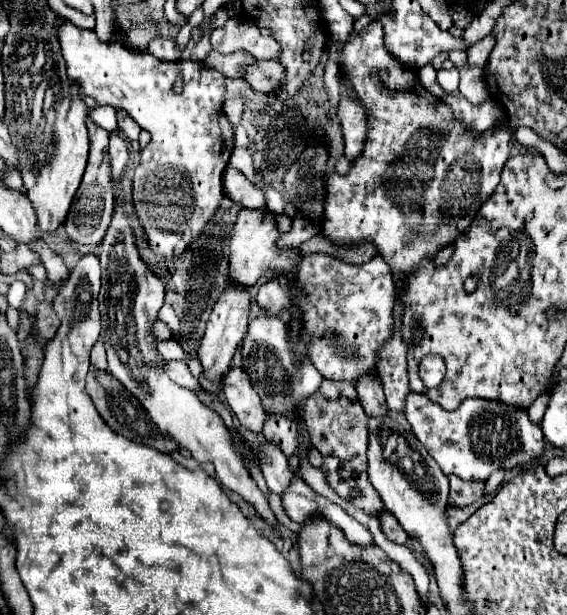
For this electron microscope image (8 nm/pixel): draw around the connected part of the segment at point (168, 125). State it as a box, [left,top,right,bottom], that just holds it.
[59,21,233,257]

